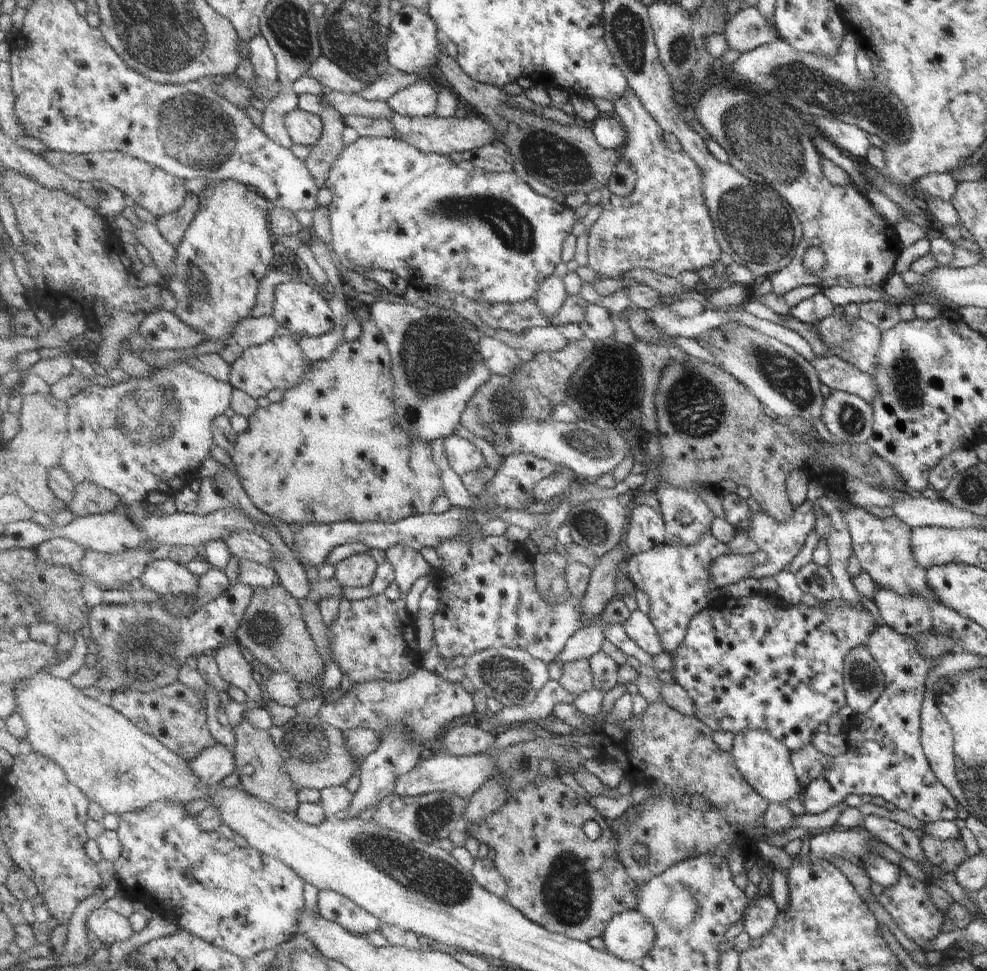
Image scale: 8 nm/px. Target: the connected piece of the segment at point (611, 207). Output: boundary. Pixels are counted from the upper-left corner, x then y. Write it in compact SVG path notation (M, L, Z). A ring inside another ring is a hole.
M630 88L630 96L613 103L615 112L626 130L626 142L619 152L624 162L631 165L636 177L632 193L625 197L615 196L609 188L600 189L600 206L602 212L589 231L588 266L599 275L609 278L623 278L634 269L649 271L679 279L683 272L701 272L703 268L712 267L720 260L721 251L718 242L713 240L713 220L709 220L704 196L704 177L695 158L684 149L673 152L665 146L663 128L658 121L644 108L642 101Z

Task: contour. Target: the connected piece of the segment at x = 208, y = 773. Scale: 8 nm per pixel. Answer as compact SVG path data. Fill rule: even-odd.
M221 744L207 748L188 764L200 782L207 787L219 785L225 776L229 776L233 770L237 770L233 747Z

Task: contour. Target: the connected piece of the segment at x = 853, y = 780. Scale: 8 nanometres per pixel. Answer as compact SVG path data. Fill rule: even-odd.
M877 626L875 632L873 632L870 638L866 641L864 645L866 650L869 652L869 655L874 659L874 662L877 664L877 667L880 669L880 672L883 676L883 691L879 694L879 697L871 707L868 708L865 712L859 712L859 714L853 714L848 721L848 728L845 728L845 732L843 732L844 740L846 743L846 750L842 754L834 755L830 758L830 763L826 766L825 769L818 775L816 780L810 781L808 786L803 788L802 791L802 803L803 803L803 814L815 815L818 813L822 813L829 808L837 805L842 802L847 795L855 795L855 796L863 796L869 795L871 797L879 796L885 802L890 802L893 805L893 808L897 808L898 810L902 810L906 812L909 816L913 816L919 820L919 822L923 823L933 823L936 821L953 821L957 818L956 814L956 801L951 797L951 794L934 778L934 775L931 773L929 766L927 765L925 756L923 755L922 749L920 748L920 707L922 704L922 694L923 694L923 680L925 680L926 675L929 673L929 670L937 664L937 658L933 657L923 657L916 651L917 644L913 637L905 637L897 632L891 630L887 626Z

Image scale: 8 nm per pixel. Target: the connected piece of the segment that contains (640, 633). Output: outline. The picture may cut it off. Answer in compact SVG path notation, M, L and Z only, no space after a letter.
M633 611L630 620L625 622L624 628L627 635L649 655L655 656L666 652L658 629L645 612Z

